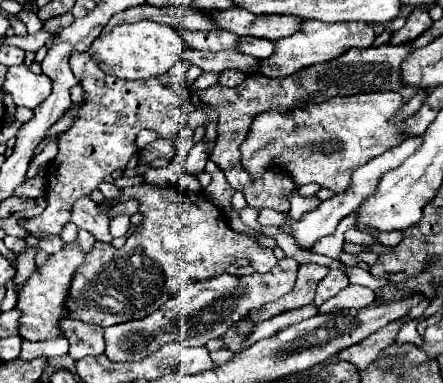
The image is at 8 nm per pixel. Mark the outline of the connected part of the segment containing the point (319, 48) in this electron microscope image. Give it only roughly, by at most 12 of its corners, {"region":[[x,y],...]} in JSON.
{"region":[[305,19],[299,33],[275,41],[257,73],[289,77],[371,47],[363,21]]}

